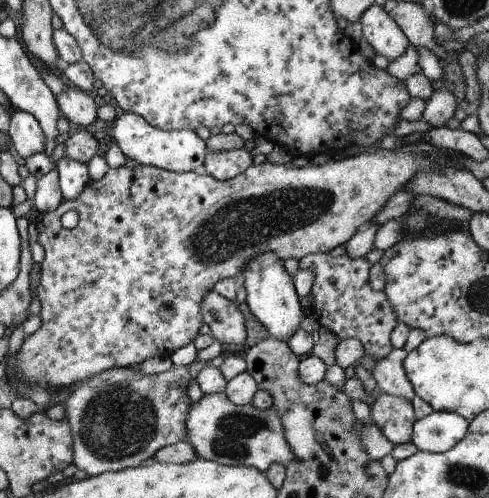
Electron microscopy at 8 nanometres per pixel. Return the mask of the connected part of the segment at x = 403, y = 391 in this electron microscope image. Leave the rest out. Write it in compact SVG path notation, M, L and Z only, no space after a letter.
M394 349L386 358L376 359L372 372L377 390L391 395L406 397L410 402L414 396L414 387L404 368L404 359L408 356L405 349Z

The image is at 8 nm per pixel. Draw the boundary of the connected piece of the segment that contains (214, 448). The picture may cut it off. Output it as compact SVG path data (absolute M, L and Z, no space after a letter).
M225 391L214 394L204 394L195 403L191 404L190 413L187 416L187 441L191 443L196 454L201 459L208 459L221 465L230 466L253 466L264 474L271 468L272 464L282 463L289 465L293 452L287 437L284 434L283 426L276 409L258 410L251 404L236 405L227 398Z

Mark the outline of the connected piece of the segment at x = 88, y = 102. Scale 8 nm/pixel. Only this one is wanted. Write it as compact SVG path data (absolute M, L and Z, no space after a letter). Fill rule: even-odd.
M65 82L67 86L55 95L62 116L78 126L88 126L98 120L100 100L94 94L81 91Z

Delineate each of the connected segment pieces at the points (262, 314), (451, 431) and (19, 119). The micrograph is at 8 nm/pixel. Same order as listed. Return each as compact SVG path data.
M272 251L263 252L251 258L245 271L239 275L239 279L243 280L247 294L246 303L252 314L265 326L270 336L286 342L300 326L303 313L303 306L294 289L292 278L293 276L286 270L284 261Z
M432 411L427 417L416 419L411 442L418 451L425 453L443 453L460 442L469 432L469 420L450 411Z
M15 109L11 117L8 145L18 158L26 160L34 153L44 152L44 133L35 115Z

